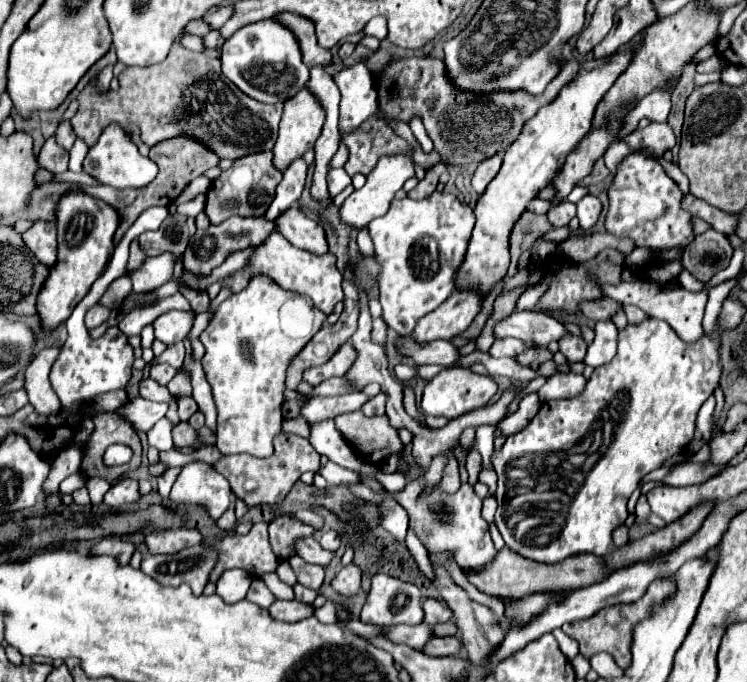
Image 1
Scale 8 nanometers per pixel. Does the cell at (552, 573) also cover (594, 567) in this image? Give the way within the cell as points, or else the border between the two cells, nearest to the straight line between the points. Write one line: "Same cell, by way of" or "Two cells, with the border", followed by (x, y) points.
Same cell, by way of (571, 578)

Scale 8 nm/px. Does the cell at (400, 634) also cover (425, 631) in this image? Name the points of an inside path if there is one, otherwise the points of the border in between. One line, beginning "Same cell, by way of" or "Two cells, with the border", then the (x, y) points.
Same cell, by way of (413, 631)

